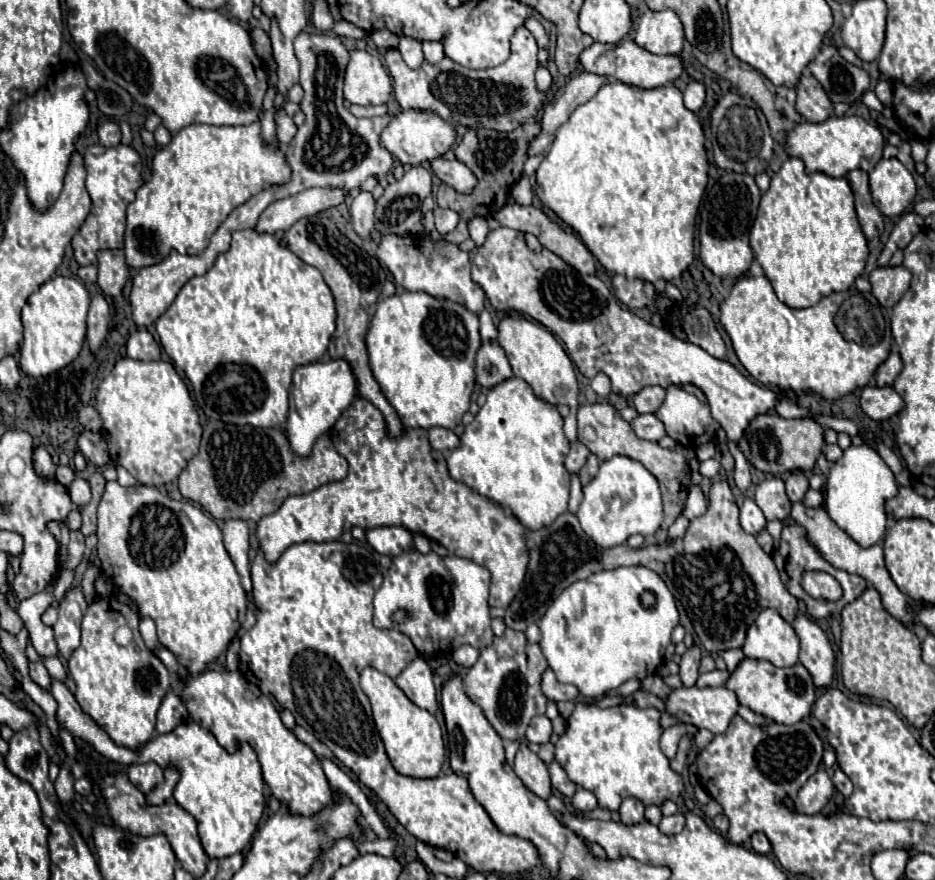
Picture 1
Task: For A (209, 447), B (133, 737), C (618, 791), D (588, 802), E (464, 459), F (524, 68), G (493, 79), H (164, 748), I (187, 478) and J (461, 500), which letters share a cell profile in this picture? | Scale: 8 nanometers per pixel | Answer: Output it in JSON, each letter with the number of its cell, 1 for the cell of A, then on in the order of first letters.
{"A":1,"B":2,"C":3,"D":4,"E":5,"F":6,"G":6,"H":7,"I":1,"J":8}

